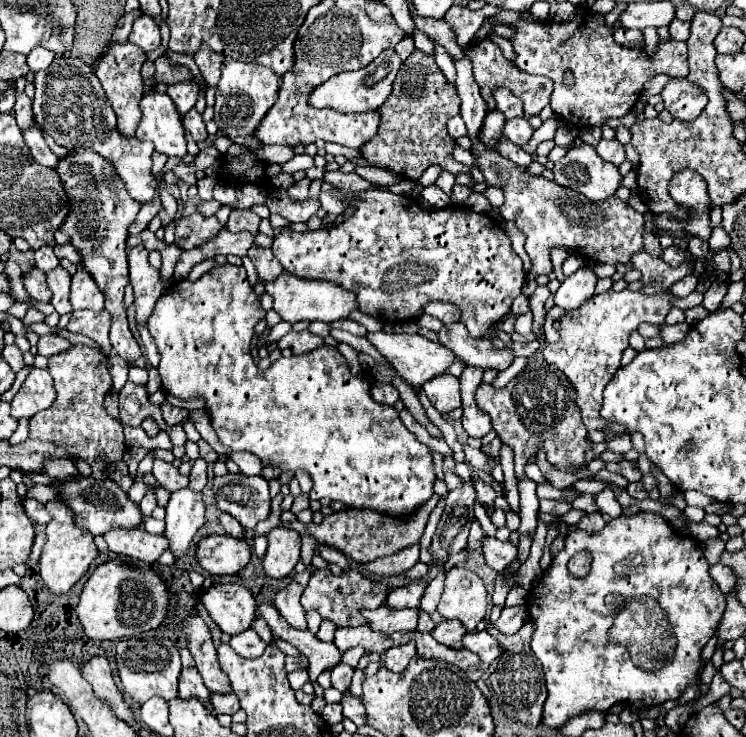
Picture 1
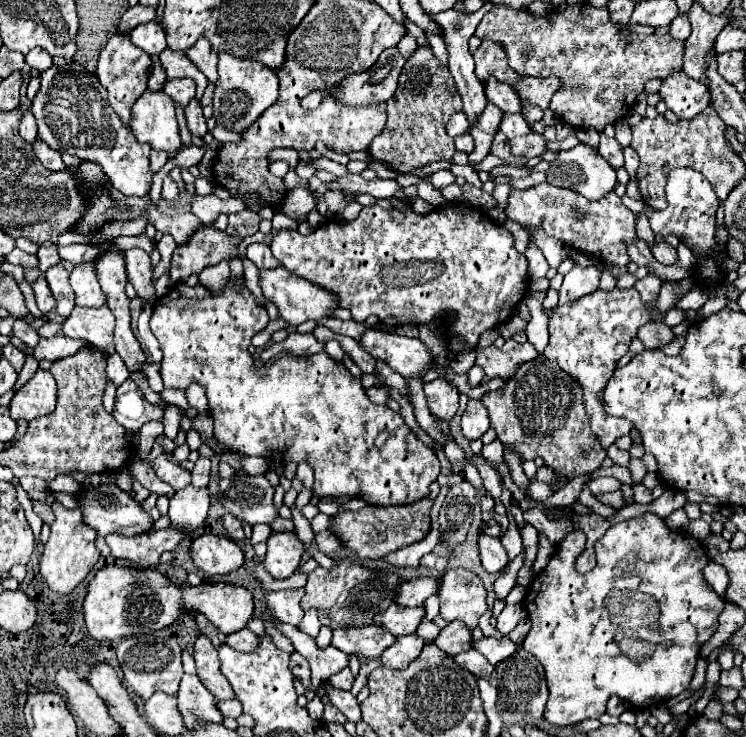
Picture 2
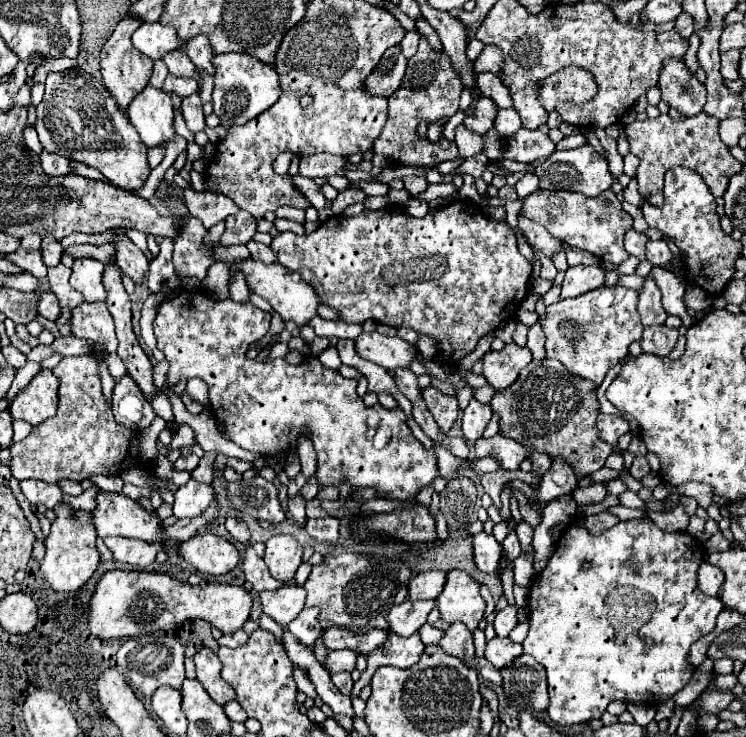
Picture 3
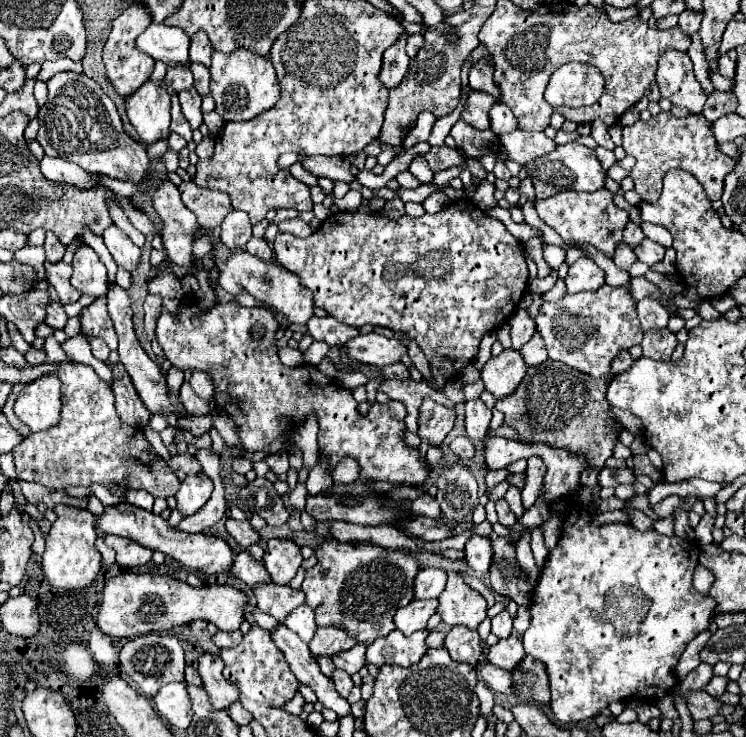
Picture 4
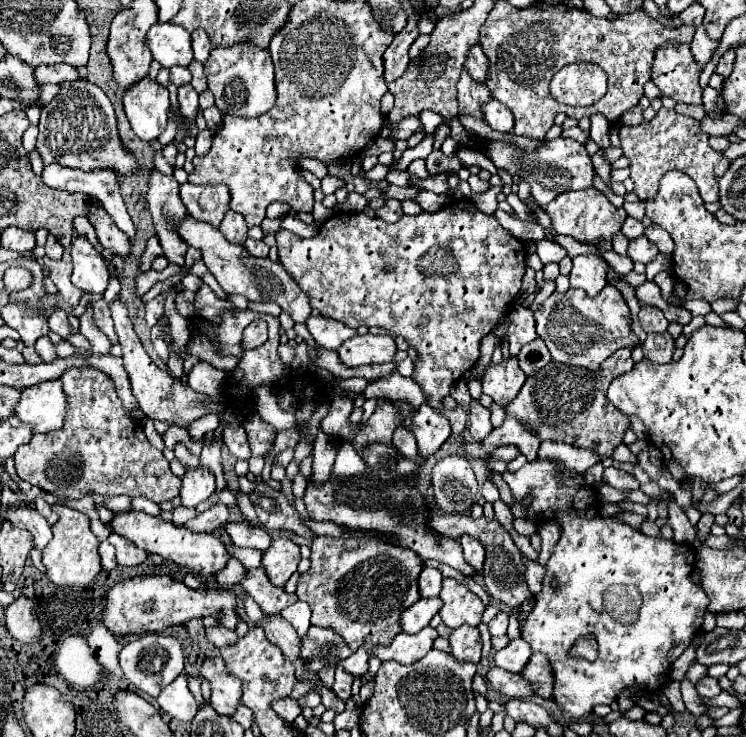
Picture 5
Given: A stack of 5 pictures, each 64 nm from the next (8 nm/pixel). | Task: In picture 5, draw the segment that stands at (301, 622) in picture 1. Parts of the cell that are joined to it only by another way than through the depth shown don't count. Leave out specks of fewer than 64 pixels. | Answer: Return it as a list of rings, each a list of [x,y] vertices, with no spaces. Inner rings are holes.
[[[264,568],[246,570],[246,578],[240,580],[240,586],[252,596],[264,614],[280,614],[284,606],[292,604],[292,600],[298,600],[296,594],[286,594],[282,588],[276,588],[268,580]]]

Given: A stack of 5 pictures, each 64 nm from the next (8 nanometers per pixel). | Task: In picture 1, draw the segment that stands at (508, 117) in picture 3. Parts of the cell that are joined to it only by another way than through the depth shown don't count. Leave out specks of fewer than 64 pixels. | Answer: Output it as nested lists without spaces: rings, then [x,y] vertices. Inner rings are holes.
[[[512,118],[504,124],[504,136],[518,146],[524,146],[532,138],[534,130],[526,118]]]

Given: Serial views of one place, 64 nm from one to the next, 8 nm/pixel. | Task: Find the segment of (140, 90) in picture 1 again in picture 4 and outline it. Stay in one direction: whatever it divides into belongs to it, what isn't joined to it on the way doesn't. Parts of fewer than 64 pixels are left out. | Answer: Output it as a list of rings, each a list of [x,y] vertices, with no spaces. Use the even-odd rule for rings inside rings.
[[[132,2],[114,22],[112,22],[112,32],[104,44],[104,64],[106,64],[106,76],[110,78],[112,86],[120,92],[120,96],[128,96],[132,94],[132,90],[140,88],[140,84],[144,84],[152,70],[154,70],[154,60],[152,56],[148,56],[146,52],[136,48],[136,38],[152,24],[152,16],[148,12],[148,8],[142,2]]]

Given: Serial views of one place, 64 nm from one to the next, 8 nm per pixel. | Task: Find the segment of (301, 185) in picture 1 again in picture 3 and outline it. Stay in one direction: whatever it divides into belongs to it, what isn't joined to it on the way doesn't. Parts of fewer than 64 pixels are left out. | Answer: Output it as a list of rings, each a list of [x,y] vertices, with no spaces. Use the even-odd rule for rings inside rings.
[[[282,206],[275,211],[277,218],[286,218],[300,223],[305,223],[306,209],[298,209],[292,206]]]

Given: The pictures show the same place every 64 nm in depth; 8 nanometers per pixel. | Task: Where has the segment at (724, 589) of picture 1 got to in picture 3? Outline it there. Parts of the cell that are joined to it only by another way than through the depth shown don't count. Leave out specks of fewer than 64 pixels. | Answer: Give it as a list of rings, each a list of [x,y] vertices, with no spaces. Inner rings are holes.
[[[706,562],[700,564],[700,568],[698,568],[698,588],[704,594],[716,596],[716,592],[720,590],[720,580],[722,578],[724,578],[724,574],[716,566],[710,566]]]

